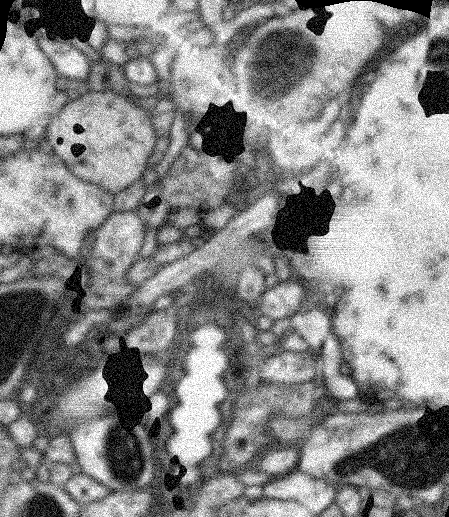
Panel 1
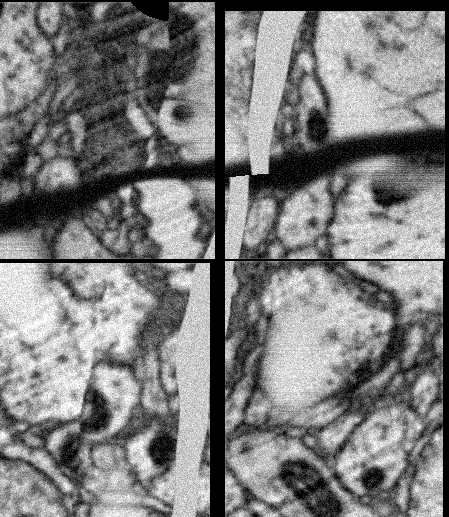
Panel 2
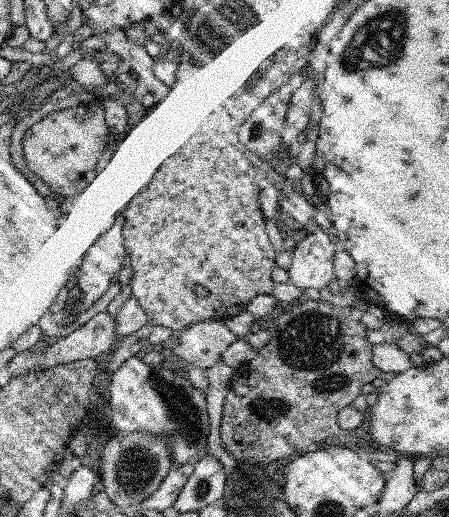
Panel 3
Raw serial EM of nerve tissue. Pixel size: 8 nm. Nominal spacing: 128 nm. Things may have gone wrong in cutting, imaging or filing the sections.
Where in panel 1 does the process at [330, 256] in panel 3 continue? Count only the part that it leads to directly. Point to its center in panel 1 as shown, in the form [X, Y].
[284, 301]

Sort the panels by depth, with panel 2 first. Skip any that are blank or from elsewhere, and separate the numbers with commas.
2, 1, 3

